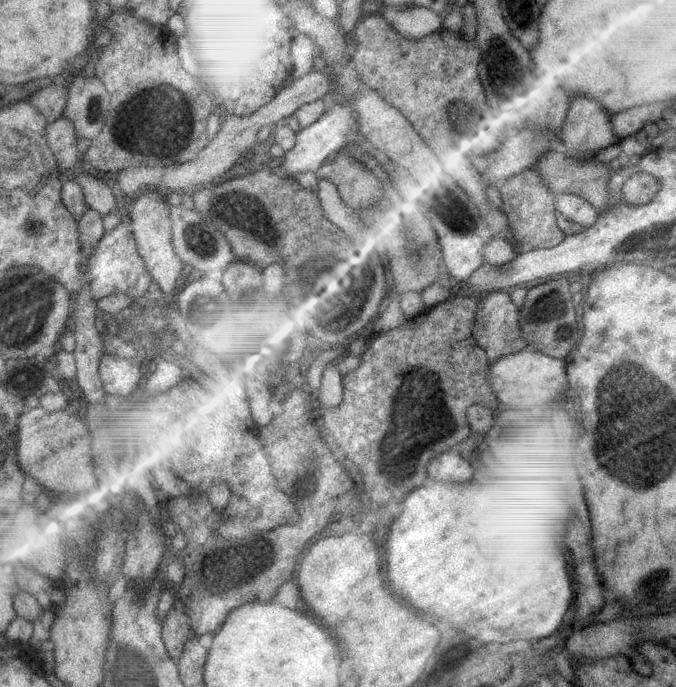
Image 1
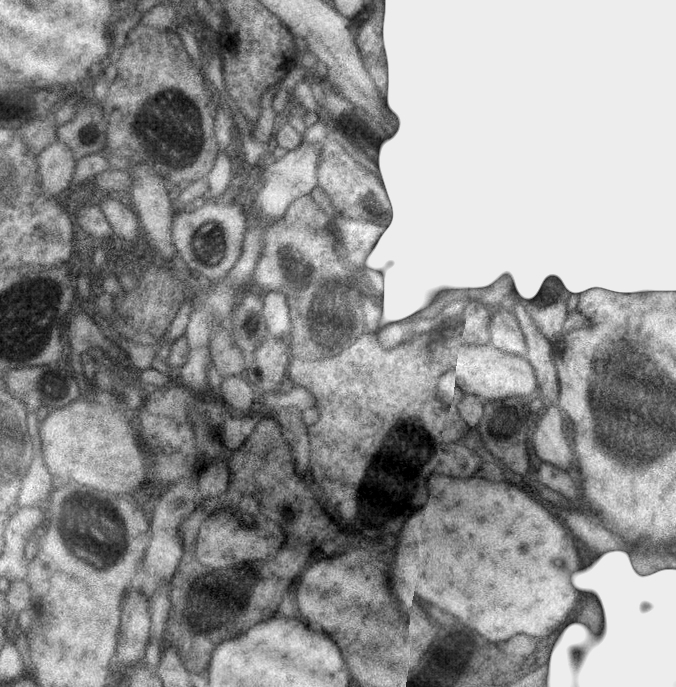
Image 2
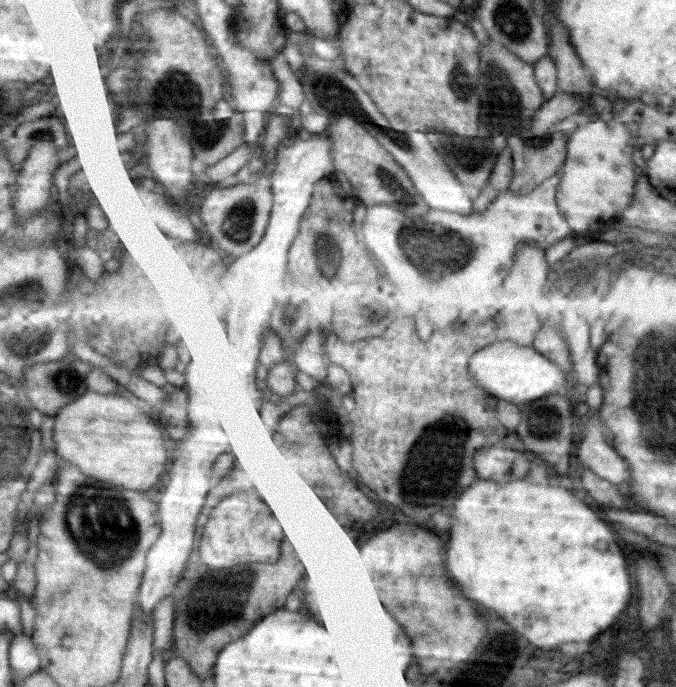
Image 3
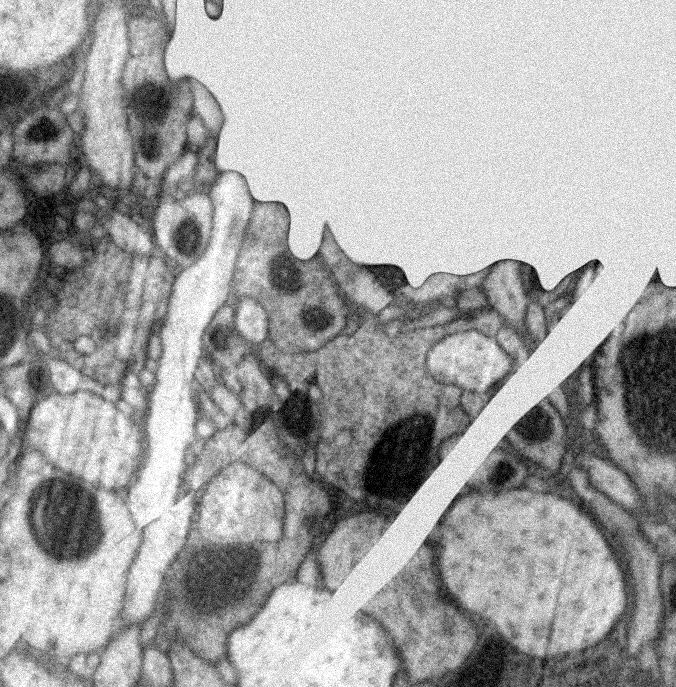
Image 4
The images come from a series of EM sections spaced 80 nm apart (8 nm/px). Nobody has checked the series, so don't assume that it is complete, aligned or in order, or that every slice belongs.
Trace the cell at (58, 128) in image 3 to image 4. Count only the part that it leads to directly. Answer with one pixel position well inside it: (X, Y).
(43, 136)

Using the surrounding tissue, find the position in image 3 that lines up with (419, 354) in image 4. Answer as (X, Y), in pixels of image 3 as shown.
(451, 363)

